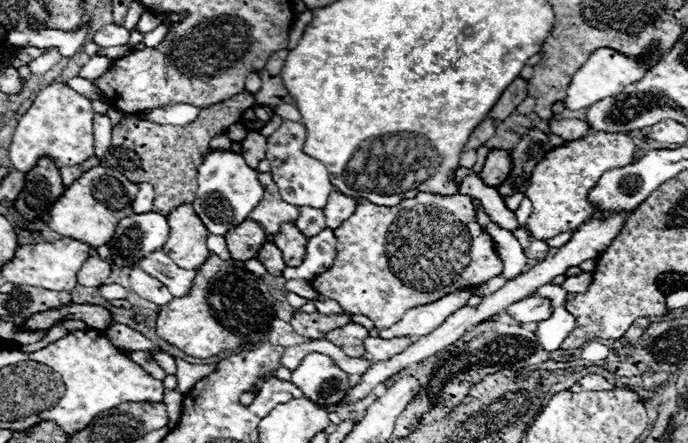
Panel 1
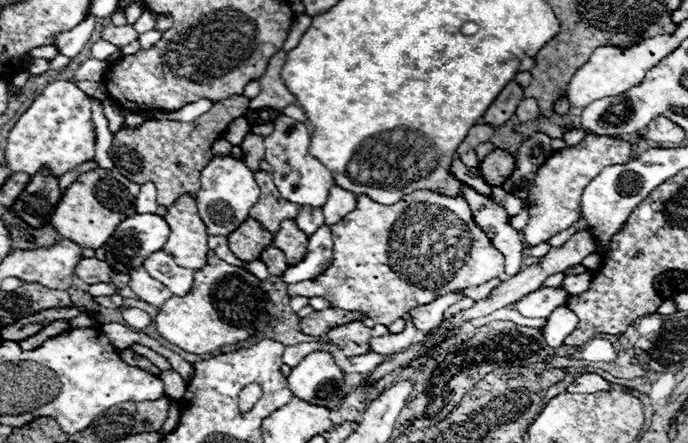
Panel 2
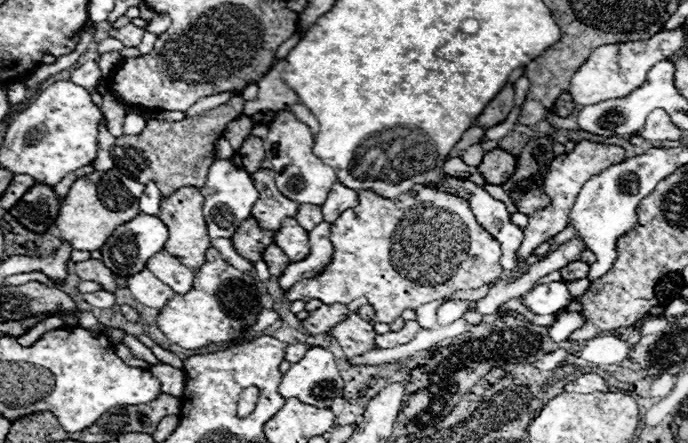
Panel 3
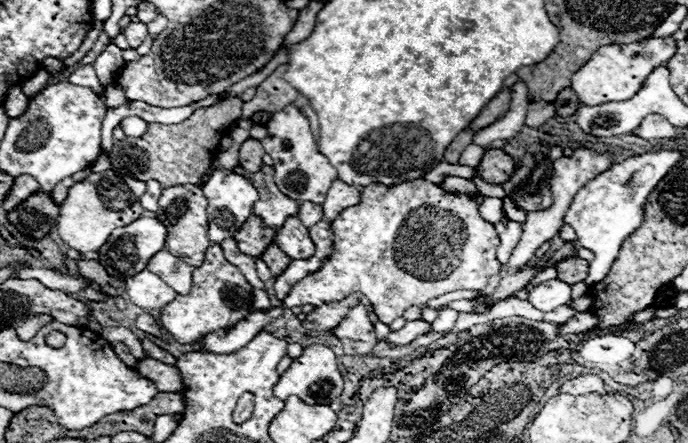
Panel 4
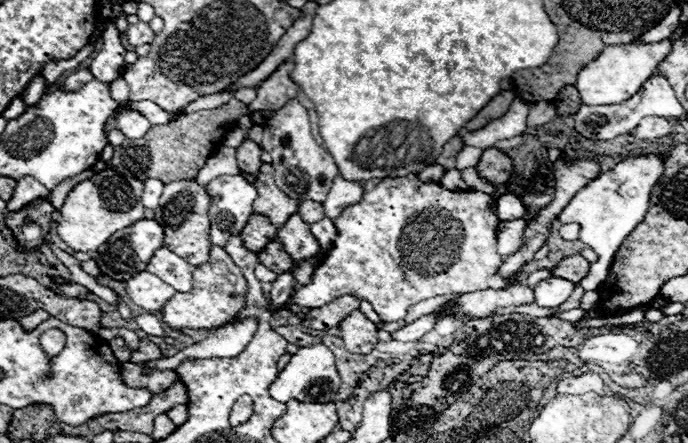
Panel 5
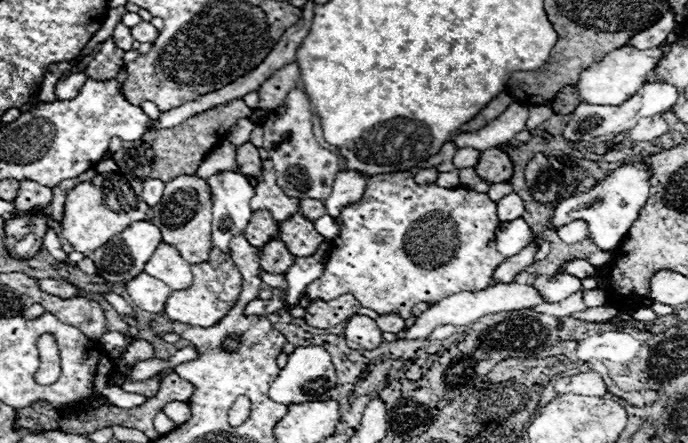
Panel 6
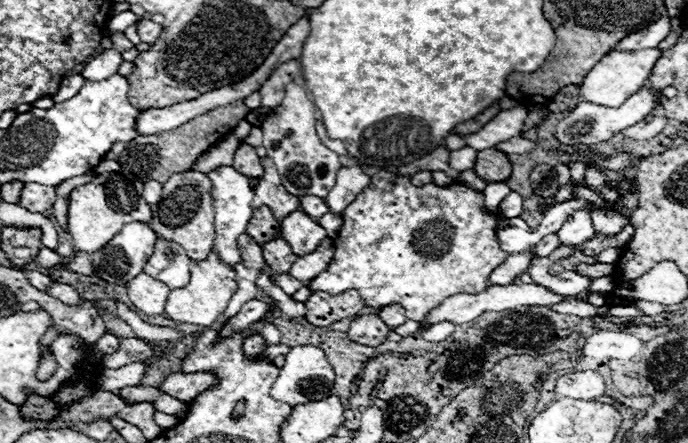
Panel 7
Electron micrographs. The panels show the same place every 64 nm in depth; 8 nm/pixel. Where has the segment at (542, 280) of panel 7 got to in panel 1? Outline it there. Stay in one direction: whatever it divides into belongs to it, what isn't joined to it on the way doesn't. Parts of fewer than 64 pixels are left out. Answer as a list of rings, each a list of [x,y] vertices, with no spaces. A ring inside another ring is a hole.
[[[528,296],[520,300],[518,304],[512,304],[506,308],[506,314],[514,318],[518,324],[530,324],[530,322],[542,322],[552,314],[552,306],[548,300],[540,296]]]

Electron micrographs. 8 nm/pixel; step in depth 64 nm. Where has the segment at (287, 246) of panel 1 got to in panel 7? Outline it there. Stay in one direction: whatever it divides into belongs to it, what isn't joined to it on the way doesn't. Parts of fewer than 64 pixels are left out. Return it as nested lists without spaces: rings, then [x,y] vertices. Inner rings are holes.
[[[296,210],[292,216],[288,216],[288,220],[282,220],[280,232],[297,256],[311,253],[326,238],[324,228],[302,210]]]

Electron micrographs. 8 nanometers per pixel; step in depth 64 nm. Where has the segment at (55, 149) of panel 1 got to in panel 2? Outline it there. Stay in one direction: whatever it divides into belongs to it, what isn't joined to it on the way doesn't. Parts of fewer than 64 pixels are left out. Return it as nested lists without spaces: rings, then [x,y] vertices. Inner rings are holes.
[[[56,80],[48,84],[10,130],[4,152],[6,166],[10,166],[12,172],[26,172],[30,176],[42,166],[48,166],[50,172],[60,178],[78,164],[94,160],[94,124],[90,104],[90,96],[72,82]]]

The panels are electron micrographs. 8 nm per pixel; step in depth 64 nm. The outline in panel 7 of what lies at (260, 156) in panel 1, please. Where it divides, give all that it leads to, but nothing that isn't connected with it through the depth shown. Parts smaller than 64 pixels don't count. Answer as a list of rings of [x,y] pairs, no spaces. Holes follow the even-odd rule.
[[[240,144],[234,154],[234,168],[238,172],[244,172],[244,176],[260,178],[264,174],[264,168],[260,164],[260,158],[256,154],[256,148],[250,144]]]

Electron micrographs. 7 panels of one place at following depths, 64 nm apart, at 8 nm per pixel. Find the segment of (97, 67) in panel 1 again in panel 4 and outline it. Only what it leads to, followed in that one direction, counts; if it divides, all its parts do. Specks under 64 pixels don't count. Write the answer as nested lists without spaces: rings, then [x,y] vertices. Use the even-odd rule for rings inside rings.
[[[86,64],[86,66],[78,68],[78,70],[74,70],[74,72],[68,76],[68,82],[70,82],[70,84],[76,84],[76,86],[90,88],[90,90],[94,90],[98,96],[103,94],[102,84],[98,82],[98,76],[96,76],[92,64]]]

